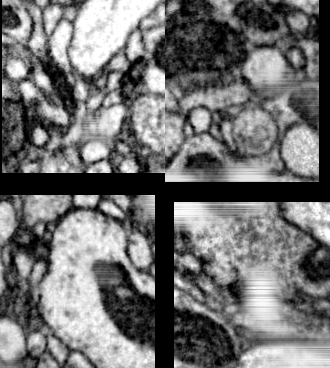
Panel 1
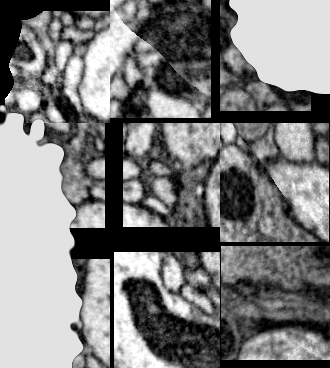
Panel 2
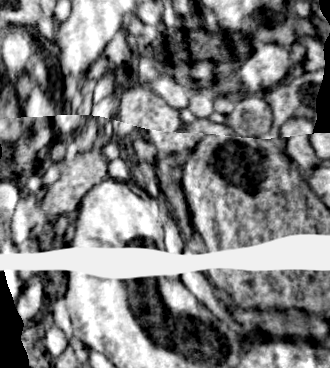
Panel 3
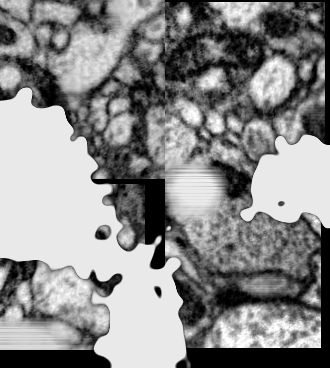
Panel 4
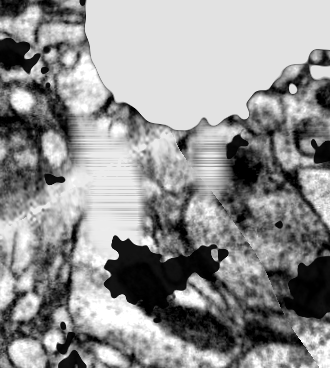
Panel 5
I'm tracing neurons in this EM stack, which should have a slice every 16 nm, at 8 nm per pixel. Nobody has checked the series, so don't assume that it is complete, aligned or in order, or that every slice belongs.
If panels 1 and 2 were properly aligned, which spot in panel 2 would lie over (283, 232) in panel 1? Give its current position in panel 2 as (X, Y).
(286, 230)

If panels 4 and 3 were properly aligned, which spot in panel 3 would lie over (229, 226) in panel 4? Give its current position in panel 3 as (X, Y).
(250, 232)

